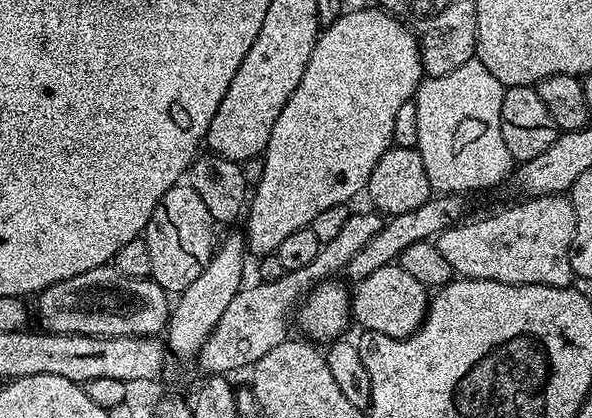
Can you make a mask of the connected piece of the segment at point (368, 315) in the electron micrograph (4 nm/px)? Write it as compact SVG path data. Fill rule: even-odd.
M397 264L377 268L377 272L369 272L365 280L354 283L351 294L351 318L360 322L363 330L381 332L385 336L394 338L407 338L410 334L415 334L419 330L419 325L427 319L427 307L429 305L429 290L421 284L414 276L409 276L405 268Z

